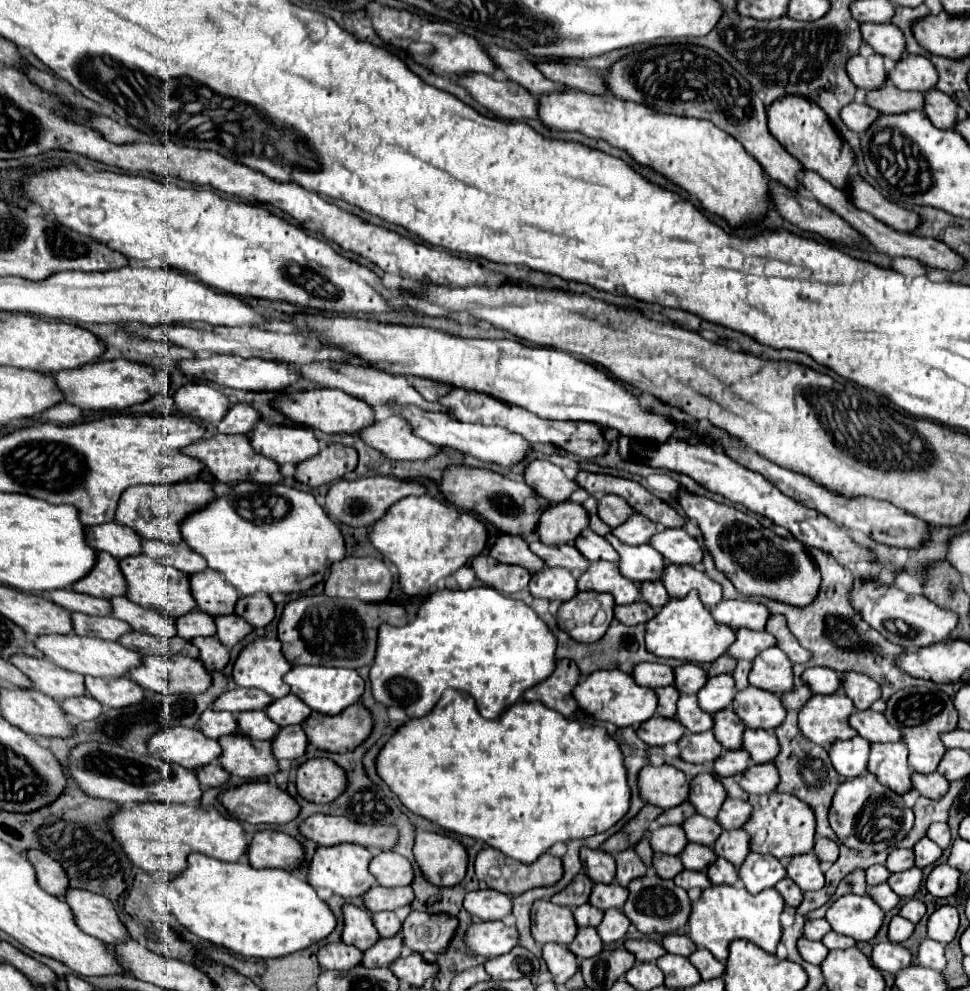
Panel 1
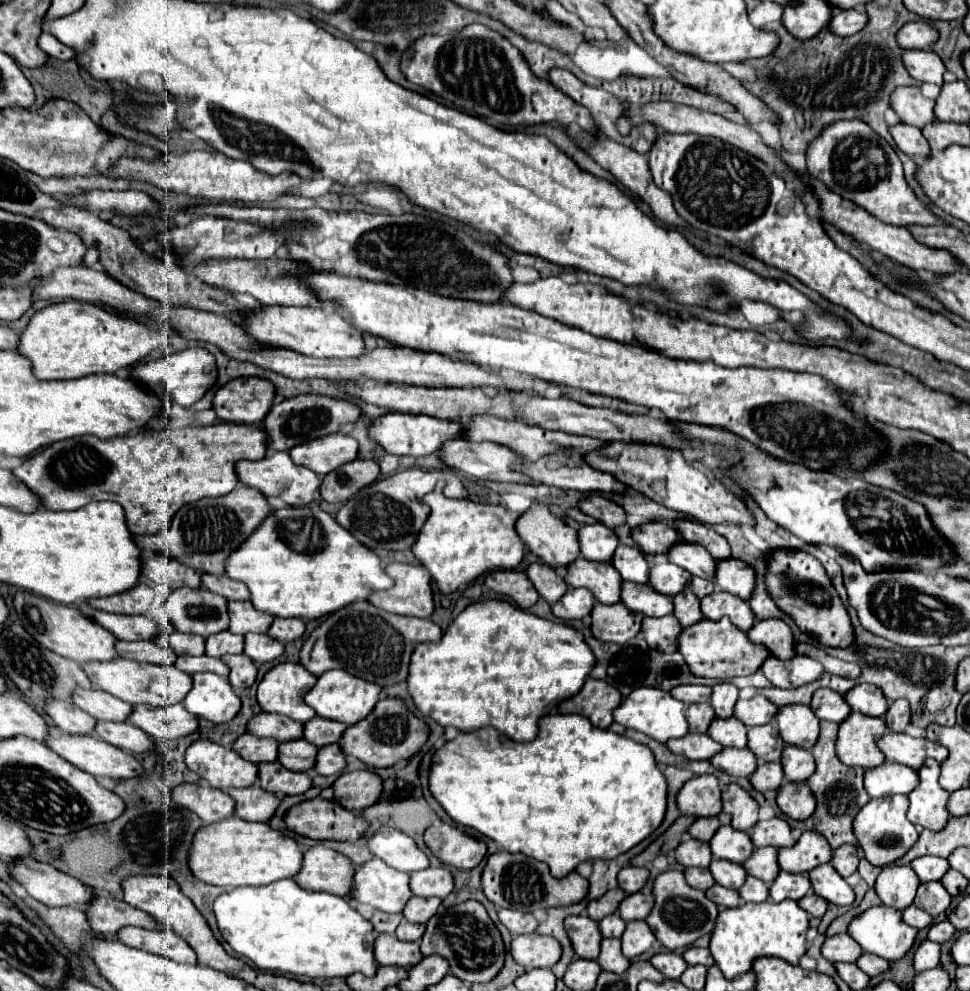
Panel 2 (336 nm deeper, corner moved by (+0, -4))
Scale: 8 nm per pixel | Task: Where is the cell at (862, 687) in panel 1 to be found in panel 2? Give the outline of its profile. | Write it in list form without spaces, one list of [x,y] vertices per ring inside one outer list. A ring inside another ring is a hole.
[[[893,700],[887,714],[885,714],[885,724],[893,732],[903,732],[903,728],[909,724],[909,702],[907,700]]]

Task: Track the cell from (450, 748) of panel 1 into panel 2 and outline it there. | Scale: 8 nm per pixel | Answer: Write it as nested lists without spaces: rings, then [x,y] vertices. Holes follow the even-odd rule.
[[[551,712],[551,714],[545,714],[539,718],[539,734],[531,742],[515,742],[491,726],[483,726],[483,728],[477,728],[471,732],[461,732],[455,740],[445,742],[445,746],[433,754],[431,764],[429,764],[429,792],[443,806],[443,810],[453,818],[453,822],[457,822],[461,826],[475,828],[477,832],[485,834],[487,838],[491,838],[493,842],[497,842],[503,850],[507,850],[511,854],[521,852],[525,856],[545,862],[555,878],[567,876],[583,860],[595,860],[595,858],[609,860],[609,858],[615,858],[615,856],[627,852],[629,848],[639,844],[643,838],[647,838],[661,824],[661,820],[665,816],[665,806],[667,806],[667,780],[659,772],[653,752],[647,746],[637,744],[625,736],[613,734],[611,730],[599,730],[585,716],[559,714],[559,712]]]

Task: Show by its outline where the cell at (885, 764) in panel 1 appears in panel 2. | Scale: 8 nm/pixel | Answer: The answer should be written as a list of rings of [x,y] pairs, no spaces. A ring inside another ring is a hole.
[[[925,760],[923,768],[919,768],[917,774],[919,774],[919,784],[915,786],[913,792],[909,792],[907,818],[915,826],[941,830],[945,822],[951,818],[951,814],[945,808],[949,794],[937,782],[939,762]]]

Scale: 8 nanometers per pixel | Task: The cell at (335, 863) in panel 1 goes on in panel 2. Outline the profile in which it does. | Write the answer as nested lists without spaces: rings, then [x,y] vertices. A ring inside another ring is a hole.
[[[371,858],[355,868],[351,900],[369,904],[381,912],[401,912],[409,898],[409,874],[387,866],[379,858]]]

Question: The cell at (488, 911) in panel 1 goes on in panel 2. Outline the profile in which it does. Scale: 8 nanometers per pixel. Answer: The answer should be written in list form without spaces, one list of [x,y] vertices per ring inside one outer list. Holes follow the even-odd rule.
[[[501,908],[497,914],[499,914],[501,924],[503,924],[513,936],[517,936],[517,934],[529,934],[529,932],[535,932],[535,928],[537,928],[537,920],[535,920],[531,914],[527,914],[527,912],[503,910],[503,908]]]

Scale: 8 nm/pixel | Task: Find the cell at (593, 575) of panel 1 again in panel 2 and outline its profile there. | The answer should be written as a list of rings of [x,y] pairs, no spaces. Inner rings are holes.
[[[623,582],[621,602],[643,616],[665,616],[673,612],[673,600],[655,592],[649,584]]]

